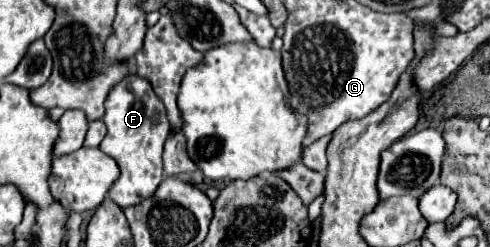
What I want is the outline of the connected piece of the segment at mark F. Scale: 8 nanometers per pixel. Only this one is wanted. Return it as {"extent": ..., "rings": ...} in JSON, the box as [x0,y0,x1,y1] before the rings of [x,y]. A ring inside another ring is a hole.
{"extent":[100,74,170,206],"rings":[[[136,74],[124,76],[106,98],[104,124],[108,128],[100,150],[112,156],[120,168],[120,178],[110,188],[110,198],[120,206],[132,206],[152,196],[162,182],[162,148],[170,134],[170,122],[162,100],[156,96],[148,80]]]}

